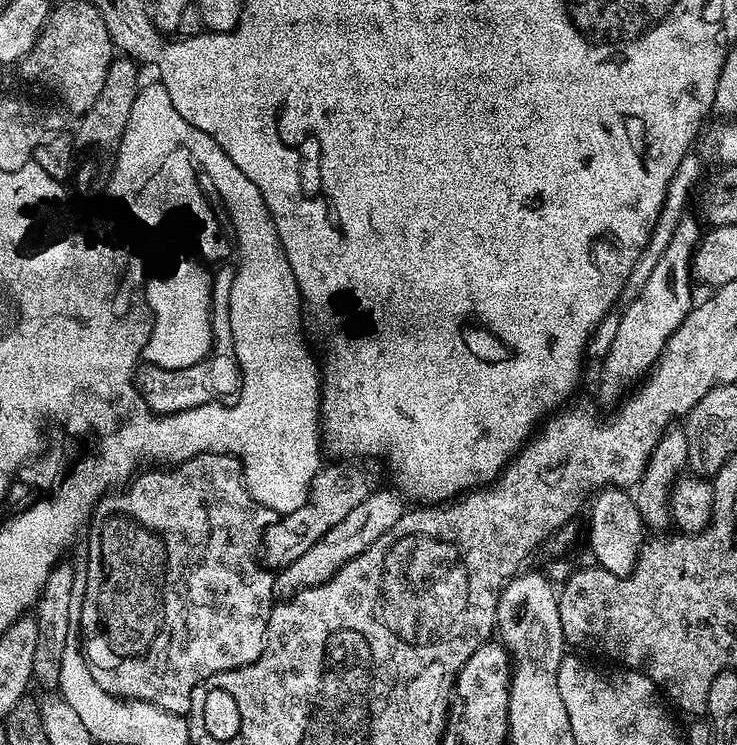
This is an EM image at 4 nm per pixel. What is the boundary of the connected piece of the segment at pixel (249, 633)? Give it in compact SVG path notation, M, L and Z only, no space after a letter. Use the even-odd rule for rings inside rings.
M203 452L186 462L165 467L163 470L144 471L133 475L123 490L116 490L107 496L101 496L96 507L92 509L91 517L86 524L86 532L88 528L88 565L84 568L82 588L102 588L102 608L104 608L106 616L100 616L100 618L112 620L112 622L106 620L104 626L110 624L112 632L118 632L124 636L122 648L128 648L128 656L130 656L130 652L138 652L138 656L140 656L140 664L124 664L126 670L128 668L134 670L134 672L124 672L124 678L126 678L124 686L120 686L122 684L120 680L116 682L118 686L112 686L114 690L122 688L119 699L141 700L158 706L164 712L187 714L192 705L192 691L203 680L219 672L253 664L262 654L266 642L268 619L274 607L274 593L272 591L273 573L261 563L258 553L262 548L264 531L278 519L278 514L274 510L254 502L254 498L248 492L248 487L244 485L244 471L239 458L231 456L228 452Z

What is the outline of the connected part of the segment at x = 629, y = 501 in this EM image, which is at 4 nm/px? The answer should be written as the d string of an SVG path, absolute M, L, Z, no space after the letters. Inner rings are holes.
M606 487L599 489L591 500L592 505L588 508L588 544L596 559L593 561L615 576L629 576L638 562L640 547L646 539L646 525L638 514L635 499L623 488Z

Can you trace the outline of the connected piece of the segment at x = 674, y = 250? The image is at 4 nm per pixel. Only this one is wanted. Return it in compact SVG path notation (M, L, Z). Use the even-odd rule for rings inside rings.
M691 214L681 216L674 236L670 238L670 244L663 251L662 258L658 258L658 266L654 266L646 286L642 286L642 294L638 294L634 302L626 305L623 309L625 312L619 313L618 334L614 334L614 342L602 358L604 364L604 369L600 372L602 399L619 401L625 395L624 388L631 389L637 382L643 381L660 359L660 355L664 353L666 342L674 334L674 330L682 326L682 322L692 311L694 307L692 255L696 253L696 245L700 243L702 235L701 221L697 220Z

